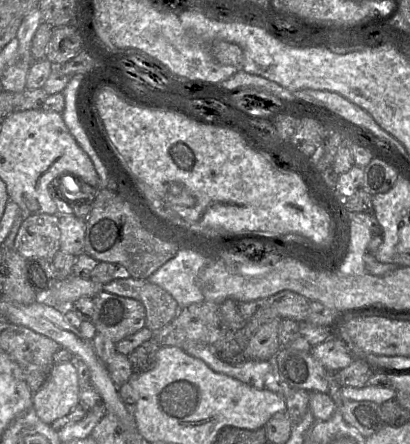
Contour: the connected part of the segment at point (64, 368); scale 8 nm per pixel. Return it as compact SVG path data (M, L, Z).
M75 358L53 365L42 387L33 395L33 409L38 418L48 425L68 414L79 402Z

